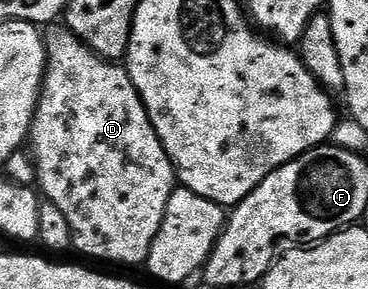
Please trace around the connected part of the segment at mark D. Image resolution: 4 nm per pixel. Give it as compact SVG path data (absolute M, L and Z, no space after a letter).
M57 26L46 31L45 38L45 77L41 83L41 97L37 103L37 109L33 115L33 124L29 127L29 138L27 141L28 151L33 157L37 167L36 187L40 195L46 201L59 210L63 210L63 215L67 218L67 223L71 225L73 231L73 248L81 251L85 256L94 256L97 260L110 260L113 264L141 264L144 265L149 259L149 247L159 234L159 226L163 226L163 214L167 210L167 202L171 202L171 194L174 188L178 187L179 181L173 166L173 159L167 154L139 94L129 77L129 69L120 63L112 60L104 60L101 56L96 56L82 40L68 28Z

